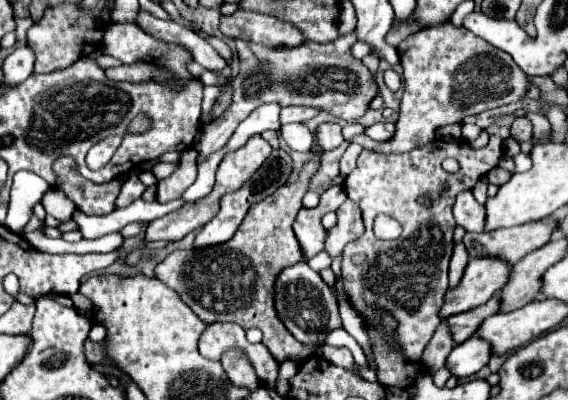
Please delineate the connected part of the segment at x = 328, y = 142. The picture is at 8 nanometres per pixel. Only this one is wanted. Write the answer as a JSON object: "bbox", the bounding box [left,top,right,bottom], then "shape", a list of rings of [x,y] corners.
{"bbox":[314,122,342,150],"shape":[[[328,122],[328,124],[320,124],[314,132],[316,140],[320,142],[320,148],[322,150],[332,150],[332,148],[338,148],[342,144],[342,126],[340,124],[334,124],[334,122]]]}

